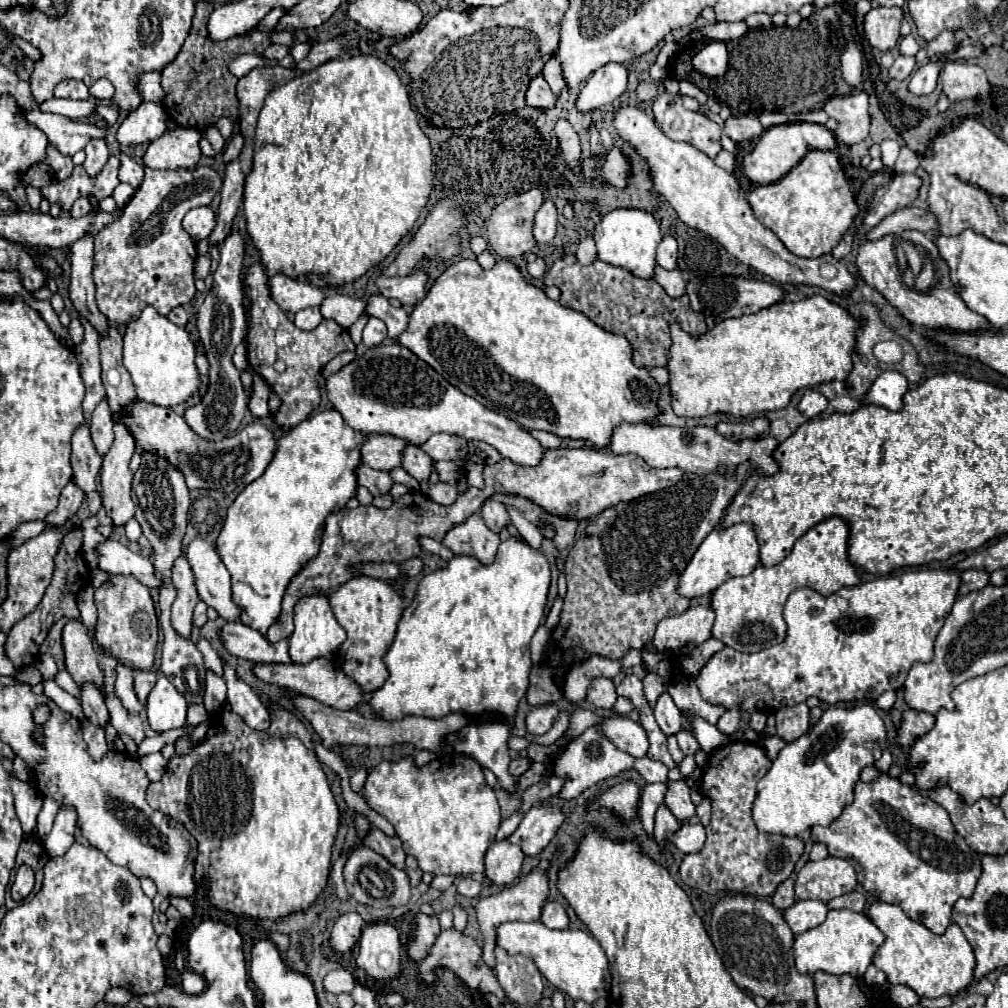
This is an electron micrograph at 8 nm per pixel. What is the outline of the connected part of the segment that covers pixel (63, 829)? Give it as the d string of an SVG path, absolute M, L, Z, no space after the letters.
M60 807L56 821L54 821L54 827L44 843L46 853L50 857L64 855L68 851L68 847L74 843L74 829L76 829L76 811Z

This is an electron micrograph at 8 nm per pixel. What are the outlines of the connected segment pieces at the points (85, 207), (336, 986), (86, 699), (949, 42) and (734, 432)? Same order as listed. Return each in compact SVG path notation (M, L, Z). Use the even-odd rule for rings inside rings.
M86 197L76 199L76 201L74 201L74 205L72 205L72 209L70 209L72 217L84 217L84 215L88 215L90 211L92 211L92 207L88 205L88 199L86 199Z
M336 969L336 971L330 971L326 977L324 977L324 989L338 995L338 993L350 993L354 989L356 981L354 977L346 971L346 969Z
M82 685L80 701L82 701L82 707L84 707L84 713L86 713L88 721L106 729L106 723L108 723L110 717L108 717L108 709L104 705L104 699L102 699L100 691L94 685Z
M944 31L940 33L934 41L928 43L928 57L934 57L934 55L948 55L956 49L954 45L954 33L952 31Z
M756 417L752 421L742 423L718 423L716 431L730 441L744 441L744 439L758 439L760 435L770 433L770 421L766 417Z

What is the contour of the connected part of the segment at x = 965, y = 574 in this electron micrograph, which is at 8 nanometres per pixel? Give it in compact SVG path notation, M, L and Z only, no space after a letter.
M976 569L962 571L958 595L966 595L966 593L970 593L970 591L984 589L986 585L988 585L988 573L986 573L986 571L976 571Z

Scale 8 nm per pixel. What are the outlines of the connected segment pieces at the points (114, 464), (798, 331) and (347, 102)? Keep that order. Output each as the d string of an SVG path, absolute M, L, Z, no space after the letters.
M114 425L114 433L114 445L102 463L102 505L112 523L124 527L134 517L134 503L130 497L132 471L128 467L134 445L132 437L128 437L120 425Z
M814 295L796 303L774 303L752 315L724 319L700 337L686 333L680 325L672 325L672 347L668 353L670 395L672 409L678 417L706 417L726 413L734 417L748 417L752 413L784 409L790 397L802 387L816 387L820 383L844 379L852 369L852 349L860 321L852 319L840 305Z
M370 55L334 59L268 93L262 111L258 115L256 139L254 139L254 167L246 179L246 189L244 189L246 229L268 273L284 273L290 279L306 279L308 275L318 275L328 283L328 287L338 289L366 275L372 267L376 267L392 253L392 249L400 243L404 235L408 235L420 211L428 203L428 195L432 191L432 179L434 173L432 173L430 141L418 125L418 115L412 109L406 85L402 85L398 73L392 67L388 67L384 61Z

